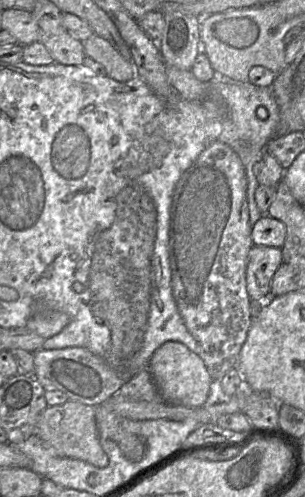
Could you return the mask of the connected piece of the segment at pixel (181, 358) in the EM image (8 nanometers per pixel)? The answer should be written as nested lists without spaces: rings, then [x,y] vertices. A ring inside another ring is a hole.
[[[167,341],[162,344],[151,357],[148,368],[163,401],[197,408],[207,400],[212,378],[203,360],[183,343]]]

